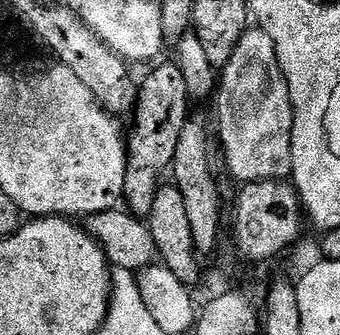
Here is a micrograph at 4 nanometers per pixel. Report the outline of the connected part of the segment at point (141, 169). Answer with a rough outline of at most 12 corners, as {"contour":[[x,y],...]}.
{"contour":[[172,59],[139,82],[124,201],[144,219],[157,206],[190,119]]}

